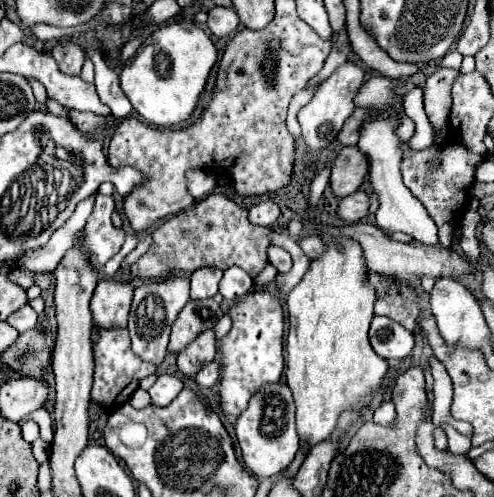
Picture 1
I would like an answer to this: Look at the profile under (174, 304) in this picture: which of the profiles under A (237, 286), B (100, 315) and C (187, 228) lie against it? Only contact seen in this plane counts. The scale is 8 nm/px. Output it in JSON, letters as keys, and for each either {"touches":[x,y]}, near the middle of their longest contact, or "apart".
{"A":"apart","B":{"touches":[129,307]},"C":{"touches":[164,278]}}

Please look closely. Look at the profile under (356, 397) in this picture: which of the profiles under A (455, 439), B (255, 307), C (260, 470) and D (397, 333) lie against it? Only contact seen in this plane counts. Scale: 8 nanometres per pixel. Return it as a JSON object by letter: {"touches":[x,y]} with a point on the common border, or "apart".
{"A":"apart","B":{"touches":[284,367]},"C":{"touches":[295,408]},"D":{"touches":[370,342]}}

